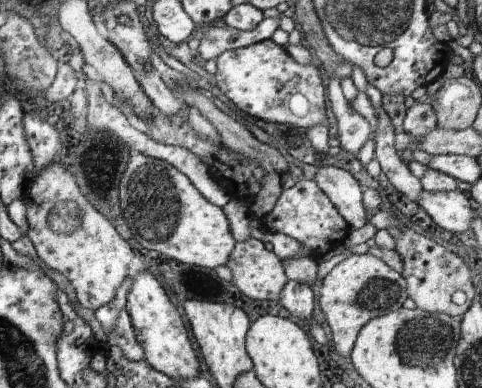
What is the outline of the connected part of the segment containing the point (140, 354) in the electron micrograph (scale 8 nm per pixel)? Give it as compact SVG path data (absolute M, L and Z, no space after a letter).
M126 307L119 311L113 332L107 333L106 346L119 347L124 357L133 362L139 362L145 359L145 351L136 339L135 326Z

